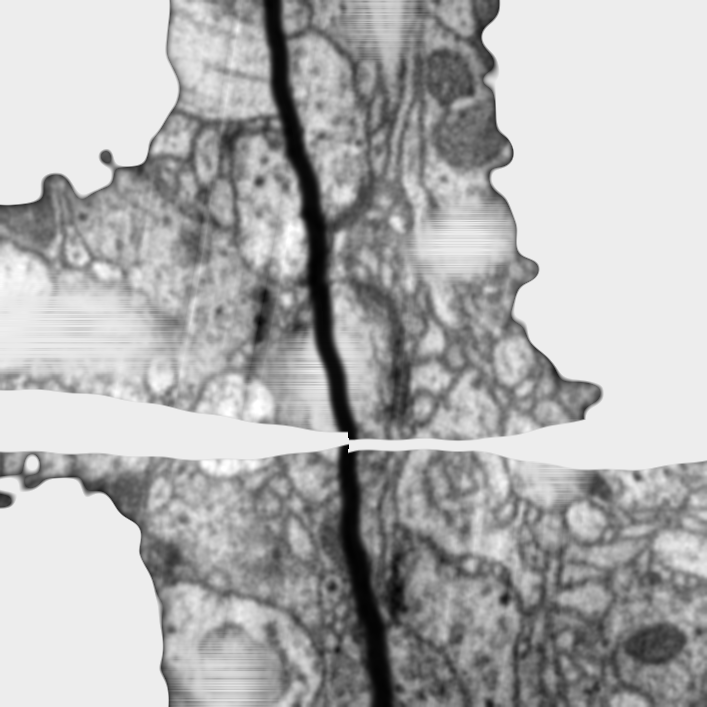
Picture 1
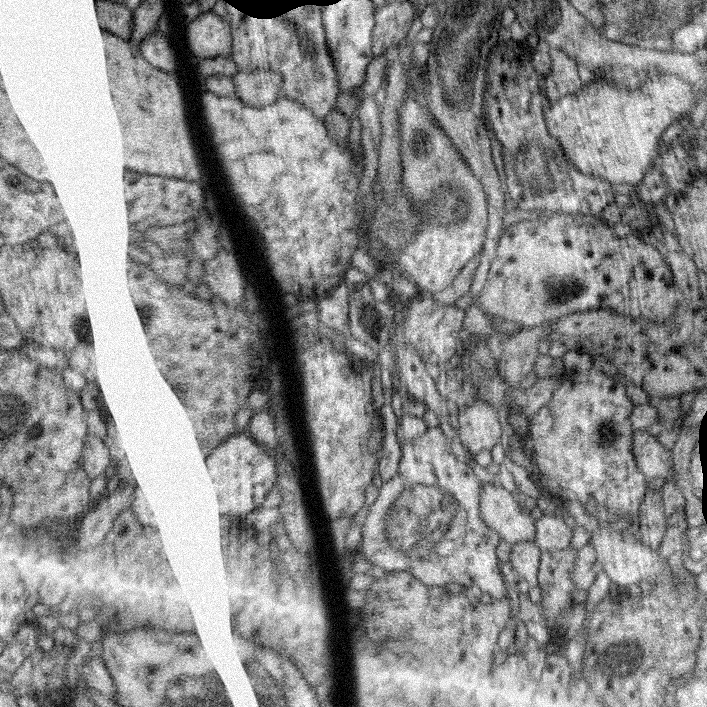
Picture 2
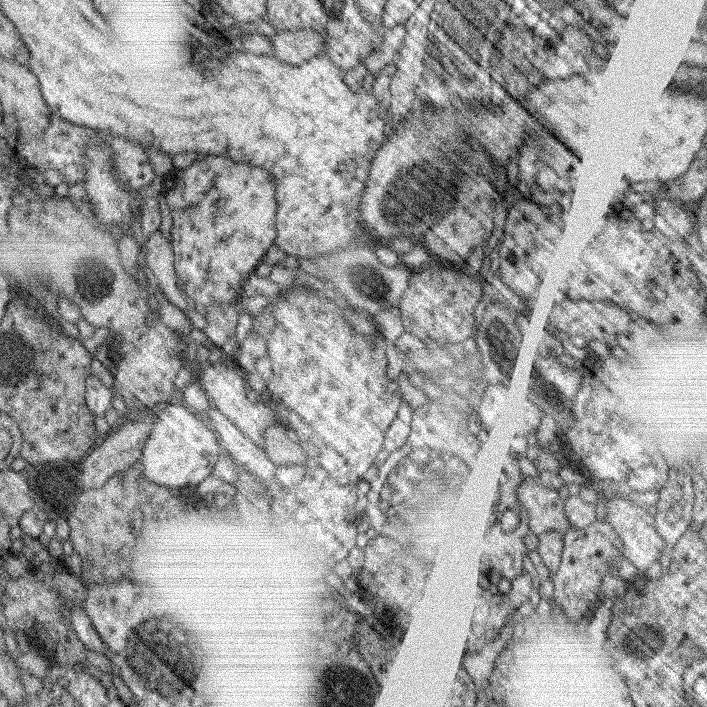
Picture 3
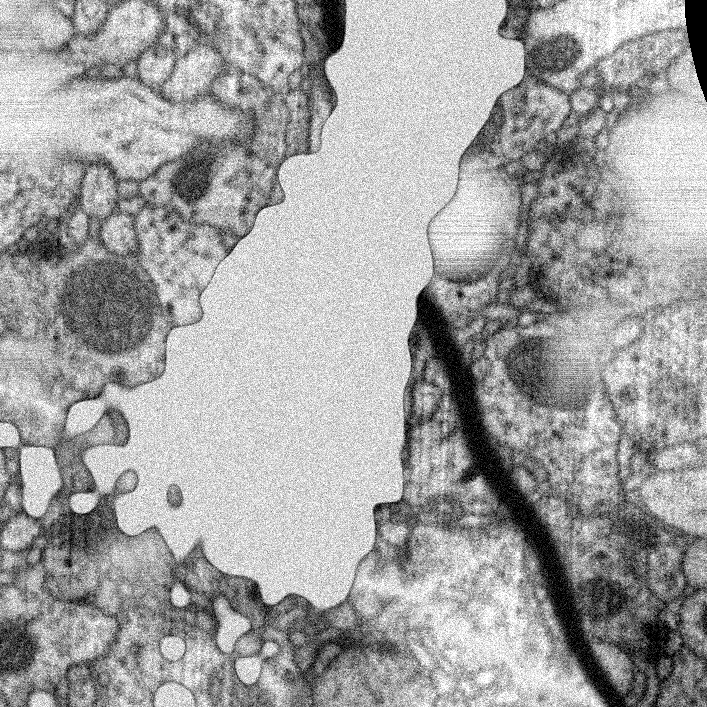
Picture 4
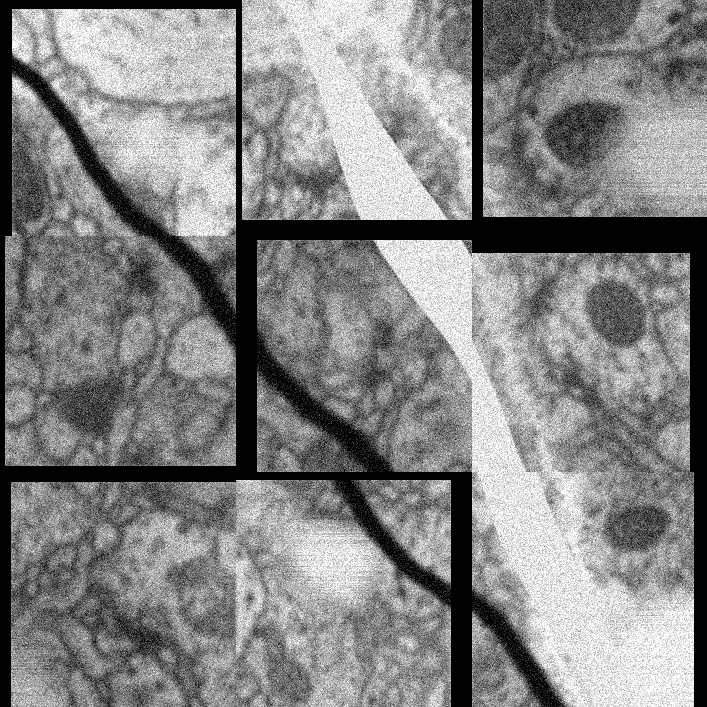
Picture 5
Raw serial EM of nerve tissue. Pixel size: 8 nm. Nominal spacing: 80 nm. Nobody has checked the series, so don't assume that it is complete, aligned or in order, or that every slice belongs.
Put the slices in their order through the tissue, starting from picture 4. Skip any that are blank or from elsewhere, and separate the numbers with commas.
4, 5, 1, 2, 3

